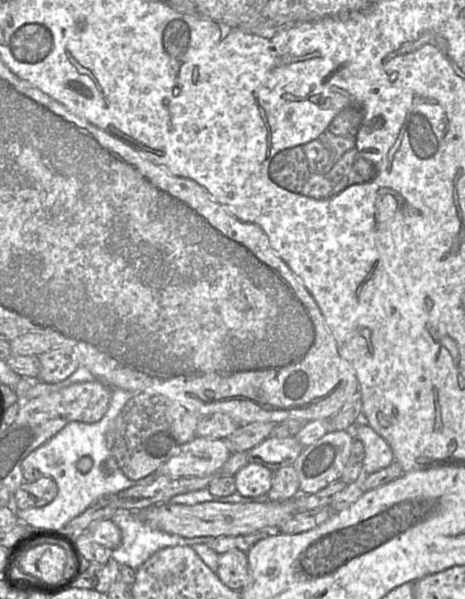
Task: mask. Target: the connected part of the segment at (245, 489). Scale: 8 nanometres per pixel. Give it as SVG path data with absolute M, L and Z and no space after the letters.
M247 463L235 475L236 492L245 497L267 495L272 486L273 471L257 463Z

